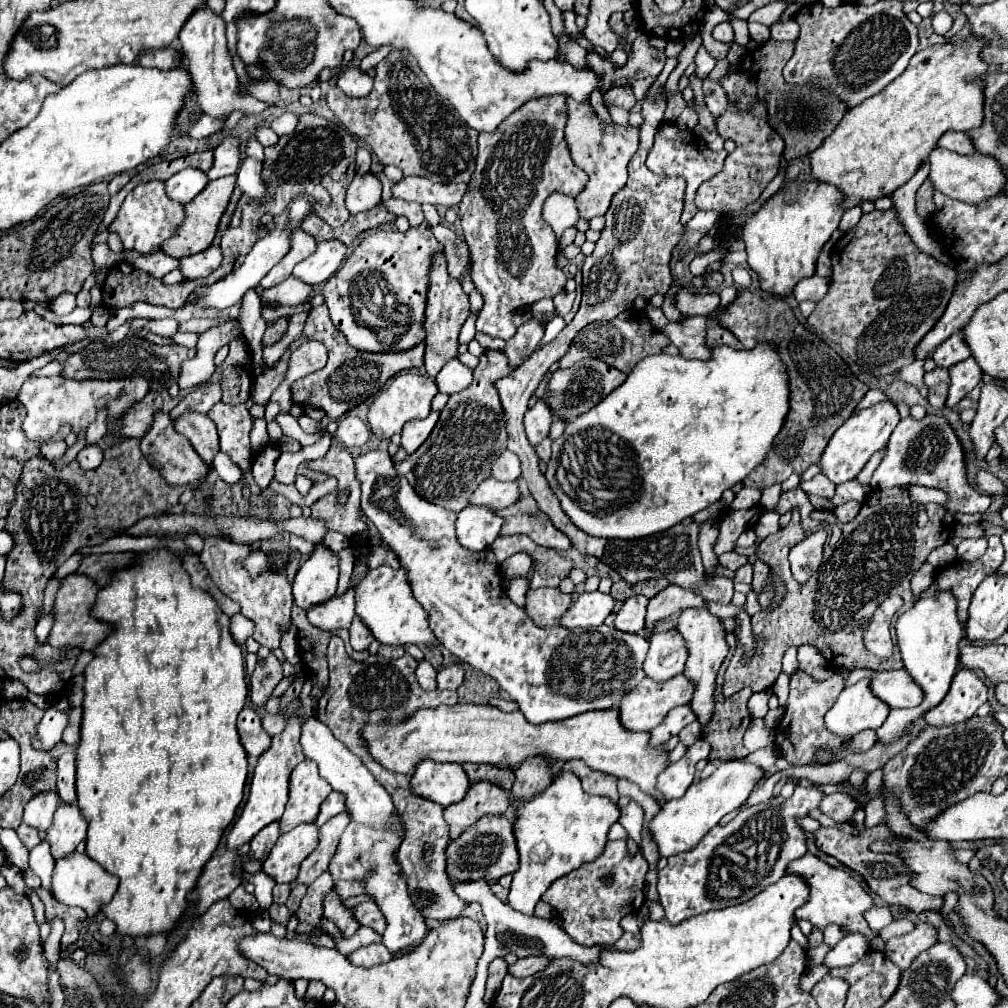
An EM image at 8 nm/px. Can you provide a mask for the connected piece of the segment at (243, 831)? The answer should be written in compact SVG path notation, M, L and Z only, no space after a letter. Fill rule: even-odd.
M313 704L310 707L302 705L301 710L297 712L295 718L289 720L289 724L285 726L285 730L273 738L271 746L259 756L257 766L253 770L253 778L251 778L251 790L249 790L249 798L245 802L245 808L239 816L239 820L233 824L231 832L227 834L227 848L239 848L245 842L249 842L263 826L267 826L273 820L279 820L285 808L285 802L289 798L289 776L293 772L293 768L305 758L301 744L299 742L301 735L301 718L312 715Z

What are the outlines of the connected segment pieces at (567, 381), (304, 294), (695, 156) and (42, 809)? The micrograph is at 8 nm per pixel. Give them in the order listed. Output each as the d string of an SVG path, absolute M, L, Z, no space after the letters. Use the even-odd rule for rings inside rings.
M585 358L585 362L577 362L577 366L571 366L565 370L559 368L557 372L553 372L553 376L549 380L549 394L543 398L549 402L549 406L557 418L573 420L579 414L591 410L599 400L603 400L609 392L613 392L625 380L627 380L627 374L623 374L621 370L601 362L597 358Z
M289 276L285 282L281 282L275 288L269 288L263 292L261 300L265 306L283 306L283 304L303 304L311 298L313 286Z
M661 124L661 128L655 134L655 144L649 152L646 159L646 166L651 172L659 174L659 176L683 176L687 182L685 188L685 212L683 212L683 224L687 224L695 214L697 214L697 206L693 202L697 188L709 180L711 176L715 176L717 172L721 172L723 162L725 162L727 152L711 152L707 150L703 138L699 138L695 132L683 132L679 130L675 124Z
M37 794L25 806L25 824L45 832L53 824L53 814L57 810L57 796L55 794Z

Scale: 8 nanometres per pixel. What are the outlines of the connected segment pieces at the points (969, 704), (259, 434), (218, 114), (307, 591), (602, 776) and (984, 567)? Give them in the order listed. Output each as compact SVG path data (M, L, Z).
M959 668L953 676L951 690L947 692L947 696L923 718L927 720L927 724L933 724L933 726L965 722L969 720L969 716L977 712L977 708L985 700L987 700L985 682L973 670Z
M255 420L255 426L251 430L251 450L255 454L259 454L263 450L263 446L267 444L269 436L267 436L267 424L265 420Z
M201 8L189 18L185 28L179 34L181 48L185 50L187 66L191 72L191 80L195 86L193 102L203 110L203 114L209 114L211 118L223 120L231 112L241 114L259 114L267 108L267 104L255 100L253 96L241 94L239 90L239 78L233 70L233 58L227 50L227 38L225 38L225 22L221 16L215 16L209 8Z
M317 544L315 550L301 562L293 580L293 598L301 608L321 604L333 598L339 578L339 556L325 544Z
M569 760L569 762L565 762L561 766L561 770L569 770L573 774L577 774L581 778L581 782L583 782L583 790L585 792L605 794L613 802L619 800L619 794L617 794L617 778L615 776L609 776L605 772L599 772L599 770L591 770L581 760Z
M991 536L989 548L981 558L977 558L973 562L959 560L955 564L949 564L947 568L939 568L933 576L931 586L921 590L921 598L933 596L939 590L951 592L955 596L955 602L957 602L959 622L965 624L969 618L967 608L969 608L969 602L973 596L973 590L981 584L985 574L991 574L993 570L997 570L1003 564L1003 560L1005 560L1005 550L1003 550L1001 538Z

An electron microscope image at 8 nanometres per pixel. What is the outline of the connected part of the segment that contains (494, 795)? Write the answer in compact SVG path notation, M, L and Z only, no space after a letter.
M473 782L461 802L445 808L445 820L449 822L451 838L455 840L485 814L505 814L509 810L509 794L509 790L491 782Z

